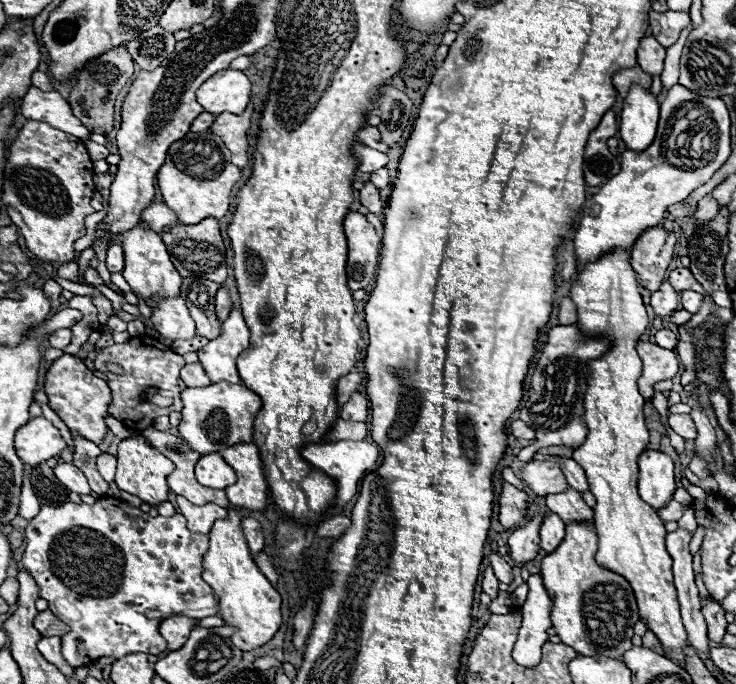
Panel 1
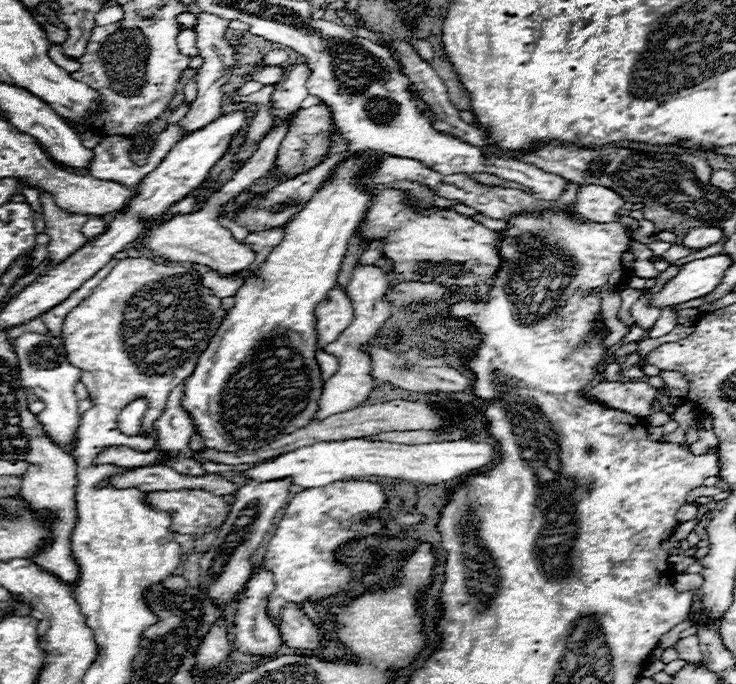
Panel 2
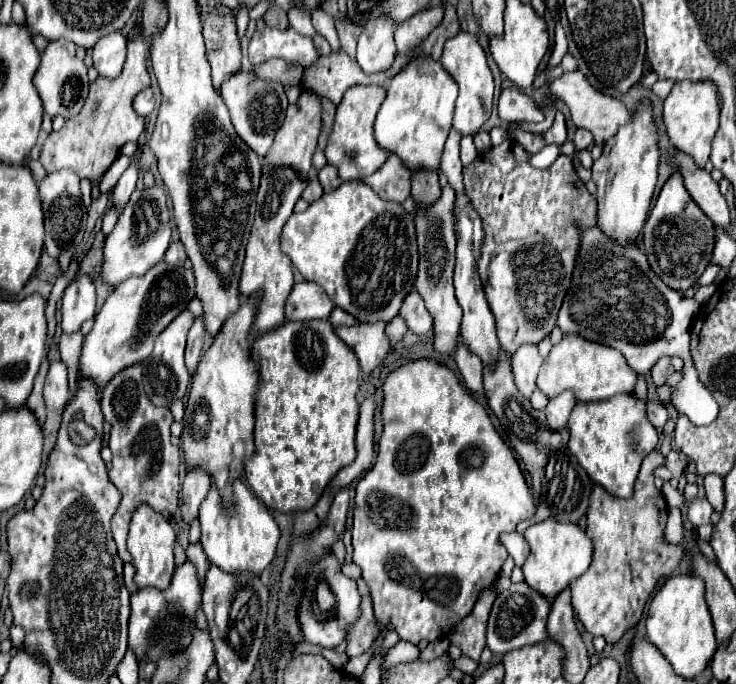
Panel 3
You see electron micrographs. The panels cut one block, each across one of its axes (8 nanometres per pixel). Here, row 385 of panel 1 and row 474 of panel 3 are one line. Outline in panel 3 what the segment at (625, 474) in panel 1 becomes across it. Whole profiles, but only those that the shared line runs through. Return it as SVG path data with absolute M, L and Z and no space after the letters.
M616 394L604 402L576 402L570 414L568 428L570 428L568 450L578 458L580 466L588 472L592 482L604 486L616 498L630 498L642 460L658 444L658 432L648 422L648 416L646 416L646 400L640 400L636 394Z

